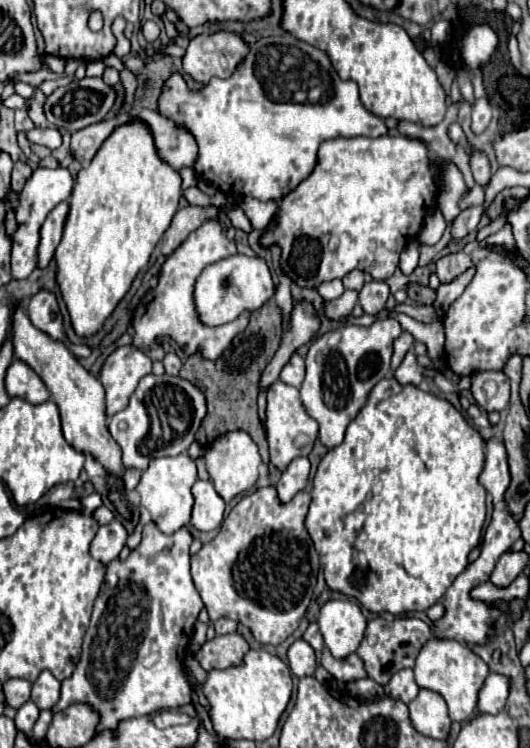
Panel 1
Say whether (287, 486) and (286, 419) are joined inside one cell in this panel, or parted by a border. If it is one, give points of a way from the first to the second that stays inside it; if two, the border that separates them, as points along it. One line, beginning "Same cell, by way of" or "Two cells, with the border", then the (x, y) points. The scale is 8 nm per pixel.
Two cells, with the border (282, 473), (287, 469), (287, 466), (295, 458), (301, 456), (308, 457)

